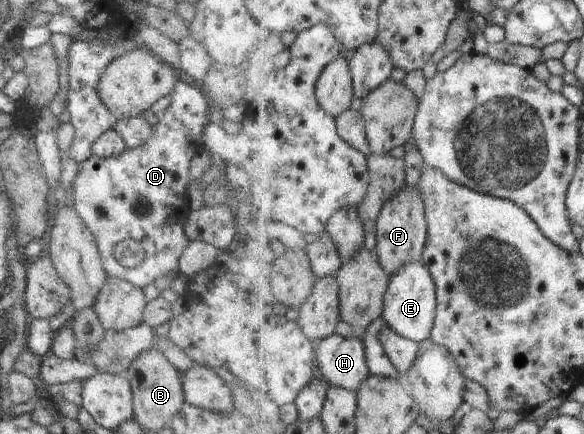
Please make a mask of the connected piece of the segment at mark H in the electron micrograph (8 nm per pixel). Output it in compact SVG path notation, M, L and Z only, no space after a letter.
M336 333L317 348L316 360L332 387L359 392L372 374L366 345L358 337L343 338Z

